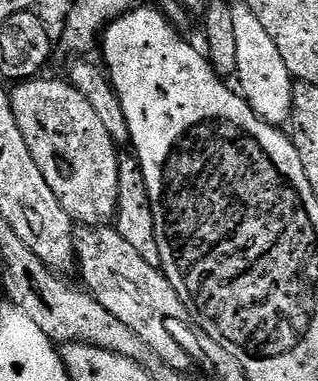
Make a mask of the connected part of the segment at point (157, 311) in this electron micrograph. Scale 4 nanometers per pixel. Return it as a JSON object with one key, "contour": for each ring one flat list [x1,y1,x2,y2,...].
{"contour":[[111,225,80,228,75,231,74,237,78,274,84,277,85,283,83,282,83,285,88,293,94,295,98,304,102,304,102,308,106,308,106,312,118,316,118,320,122,320,122,324,126,324,126,328,134,328,134,332,141,336,142,340,149,344,154,352,158,353,158,356,171,361,173,359,170,352,172,341,164,320,175,319,188,326,193,325,193,321,191,312,186,308,186,304,182,304,178,292,174,292,174,288,164,271,146,264,146,260,142,260,142,256,138,256,138,252,134,252,134,247,131,244,126,244,126,240,122,240,120,233]]}

